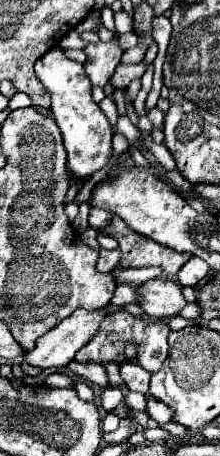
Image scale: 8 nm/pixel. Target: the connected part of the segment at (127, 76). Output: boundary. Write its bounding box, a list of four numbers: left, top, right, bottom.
[111,64,145,90]

